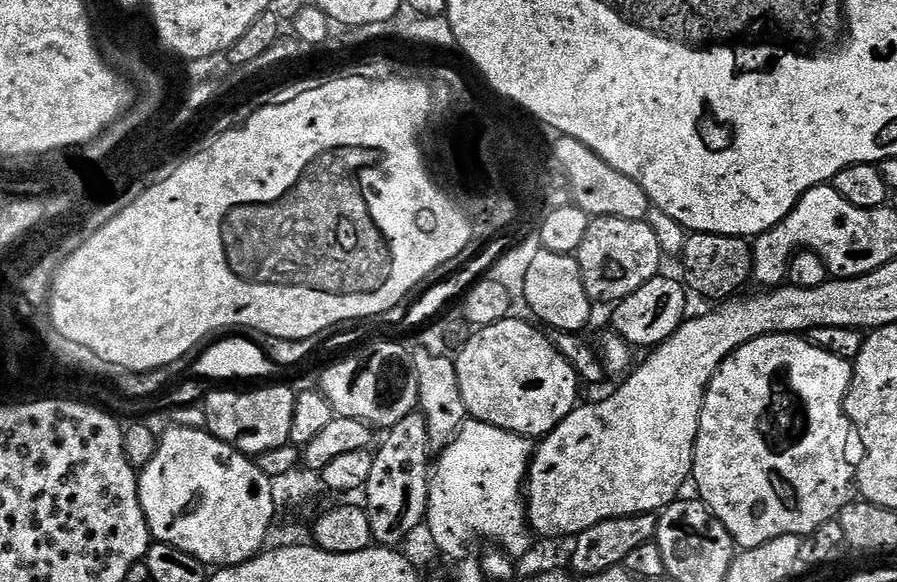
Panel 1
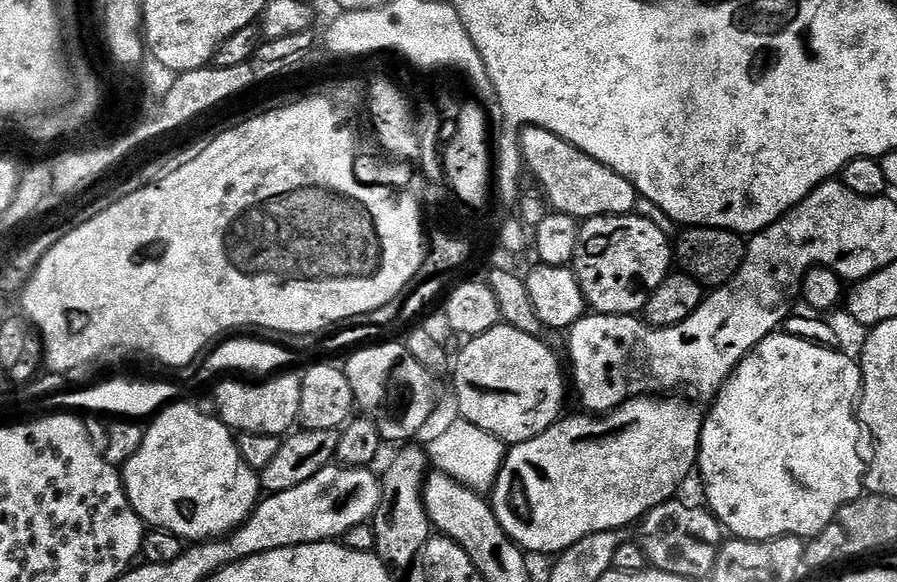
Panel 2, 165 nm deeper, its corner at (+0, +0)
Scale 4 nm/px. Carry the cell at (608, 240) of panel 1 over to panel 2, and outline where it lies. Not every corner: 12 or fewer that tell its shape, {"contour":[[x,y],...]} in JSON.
{"contour":[[629,214],[581,223],[584,303],[631,316],[674,268],[669,233]]}

